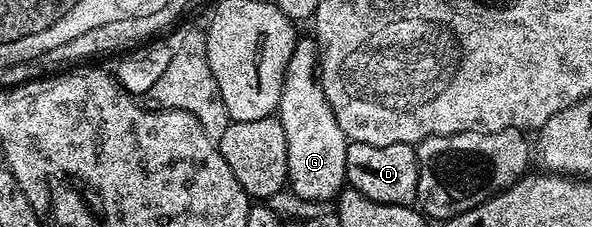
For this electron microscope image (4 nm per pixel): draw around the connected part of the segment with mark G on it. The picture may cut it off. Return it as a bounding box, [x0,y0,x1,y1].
[278,38,349,203]

